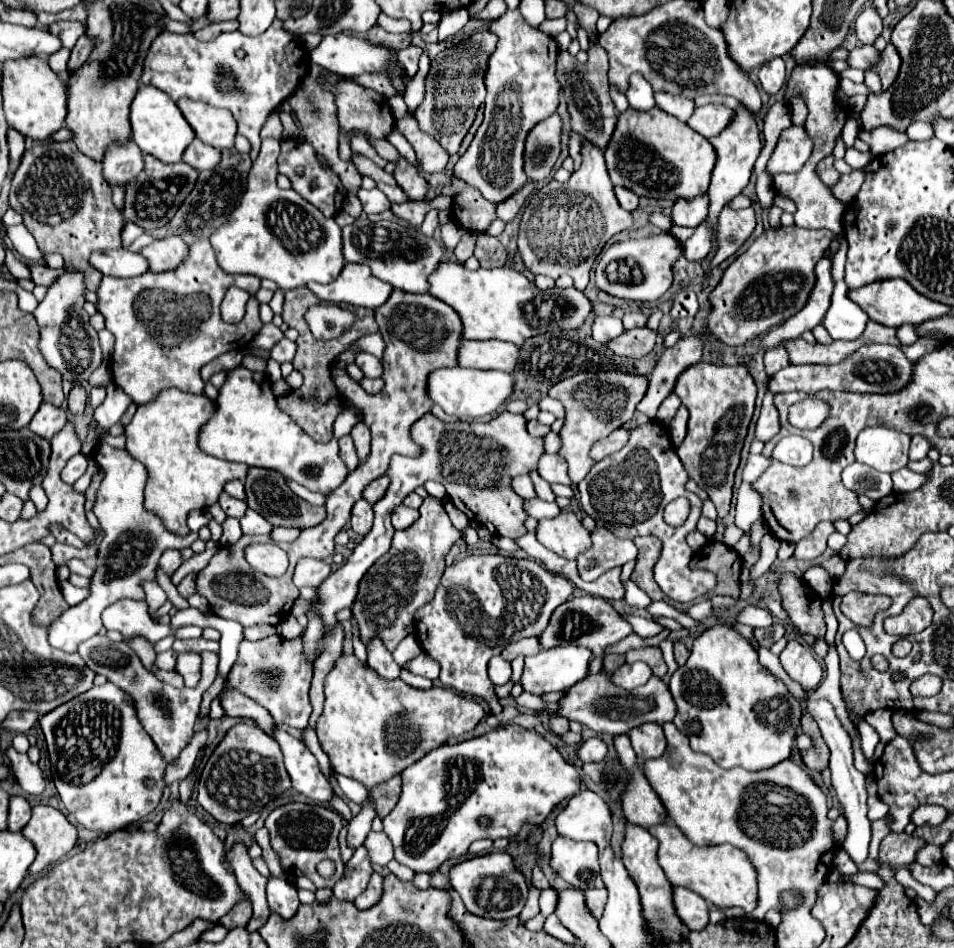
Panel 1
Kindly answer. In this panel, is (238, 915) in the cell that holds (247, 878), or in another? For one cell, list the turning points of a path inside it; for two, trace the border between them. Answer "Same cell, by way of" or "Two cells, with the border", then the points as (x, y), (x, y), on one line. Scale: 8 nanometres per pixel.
Two cells, with the border (246, 898), (251, 902), (252, 905), (252, 917), (246, 927)

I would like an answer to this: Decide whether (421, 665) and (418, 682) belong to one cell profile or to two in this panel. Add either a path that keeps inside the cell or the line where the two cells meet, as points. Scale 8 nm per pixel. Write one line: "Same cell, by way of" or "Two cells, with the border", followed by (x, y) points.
Two cells, with the border (402, 670), (408, 671), (413, 675), (420, 675), (421, 677), (432, 680)

